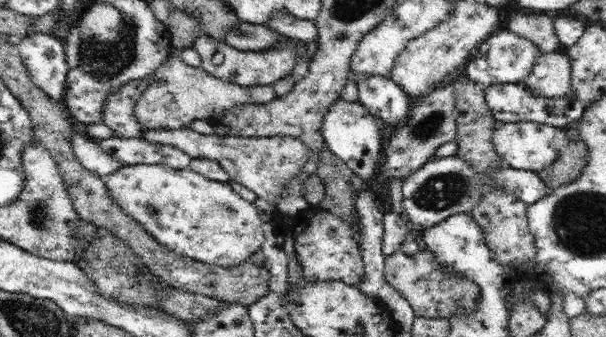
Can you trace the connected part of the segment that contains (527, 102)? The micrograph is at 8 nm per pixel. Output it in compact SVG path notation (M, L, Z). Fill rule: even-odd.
M524 81L517 84L496 84L484 89L484 99L493 113L496 122L516 123L516 121L534 121L553 125L561 130L566 124L578 122L583 116L585 105L570 91L564 97L549 98L528 90Z

